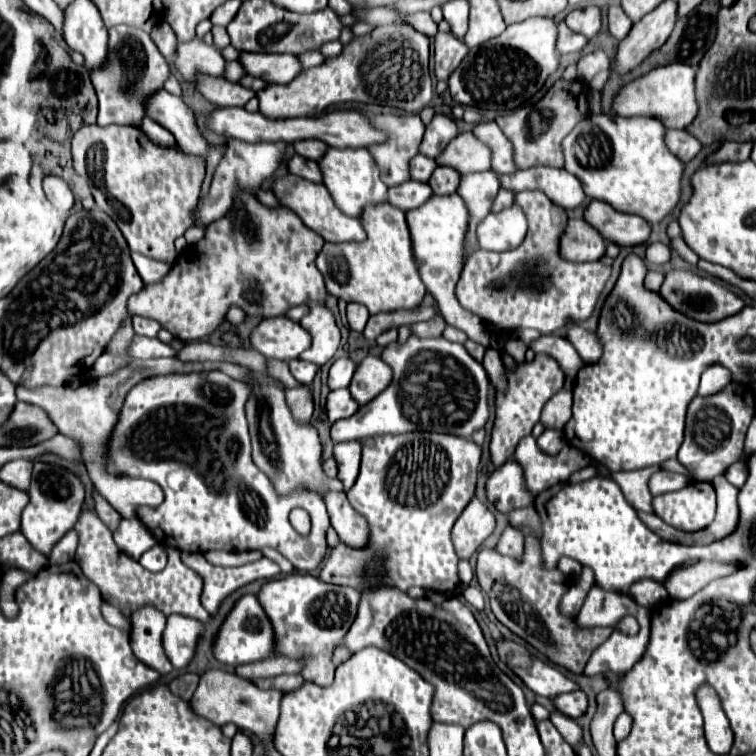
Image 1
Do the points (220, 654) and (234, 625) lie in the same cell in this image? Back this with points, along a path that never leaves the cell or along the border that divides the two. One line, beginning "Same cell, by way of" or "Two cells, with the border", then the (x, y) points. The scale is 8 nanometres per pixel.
Same cell, by way of (219, 653)

